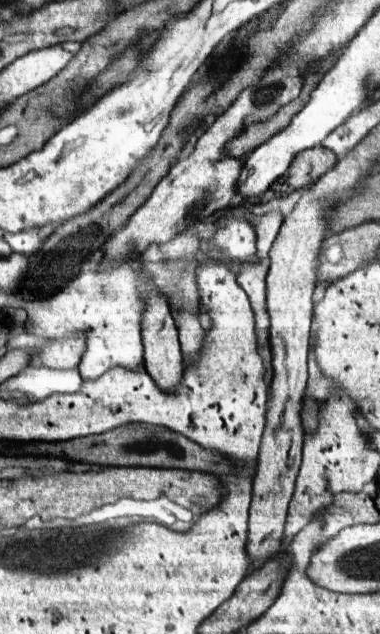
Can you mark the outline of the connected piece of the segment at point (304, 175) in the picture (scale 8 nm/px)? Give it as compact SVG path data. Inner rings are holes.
M311 147L301 151L289 171L287 171L287 183L291 191L293 189L301 189L317 181L323 173L327 173L329 169L333 169L337 165L337 155L325 147Z

